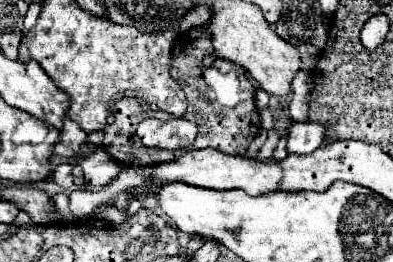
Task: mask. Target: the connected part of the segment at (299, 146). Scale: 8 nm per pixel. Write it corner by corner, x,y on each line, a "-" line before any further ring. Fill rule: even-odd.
295,122
289,130
287,152
289,154
311,154
323,144
323,126
313,122

